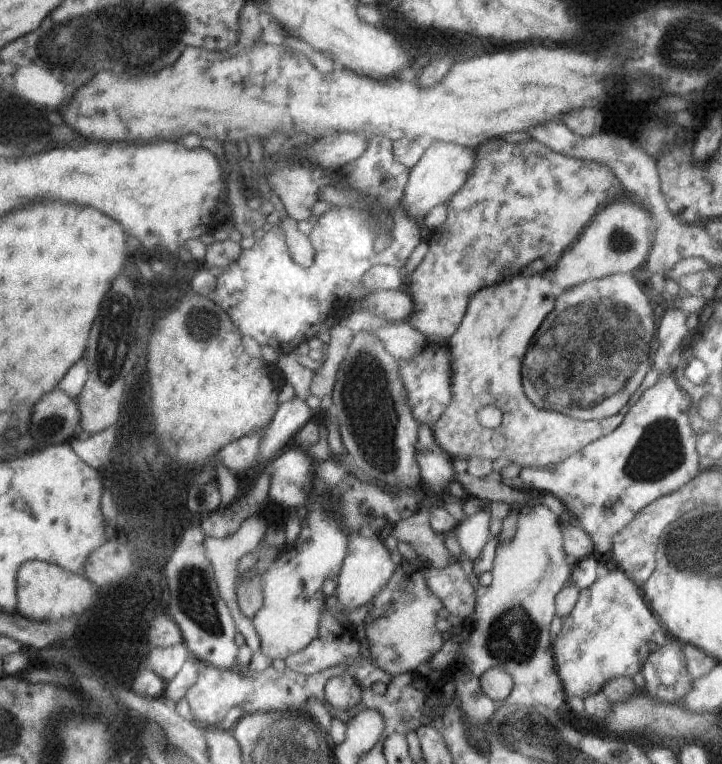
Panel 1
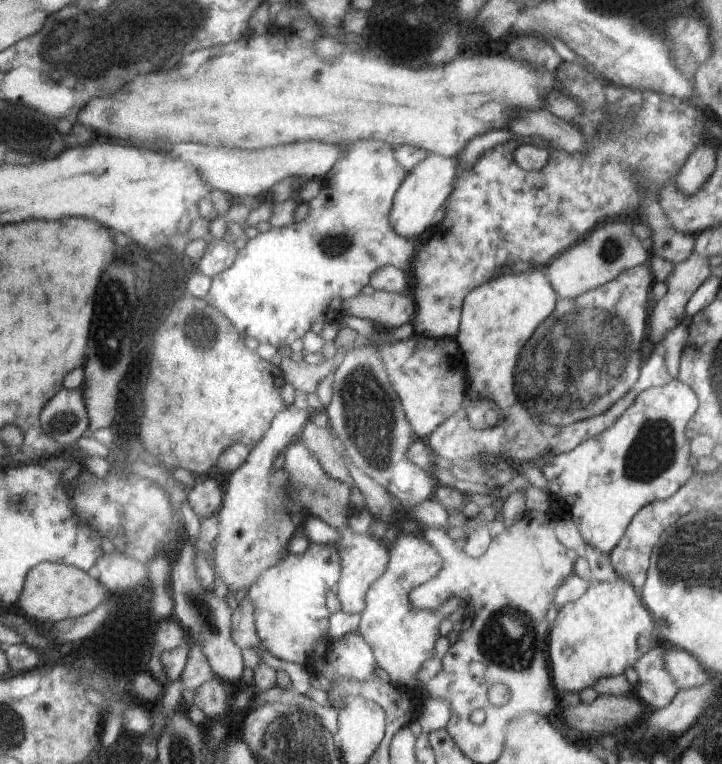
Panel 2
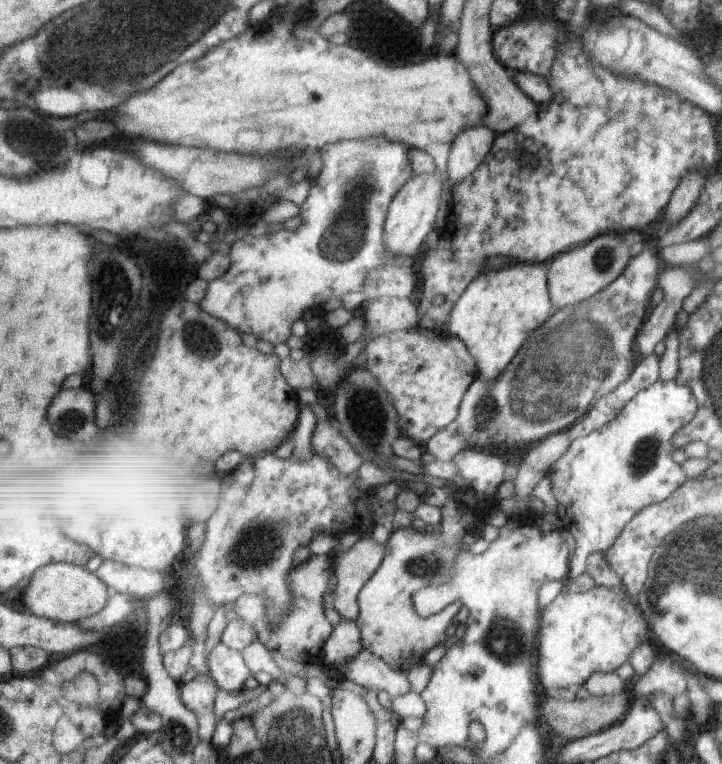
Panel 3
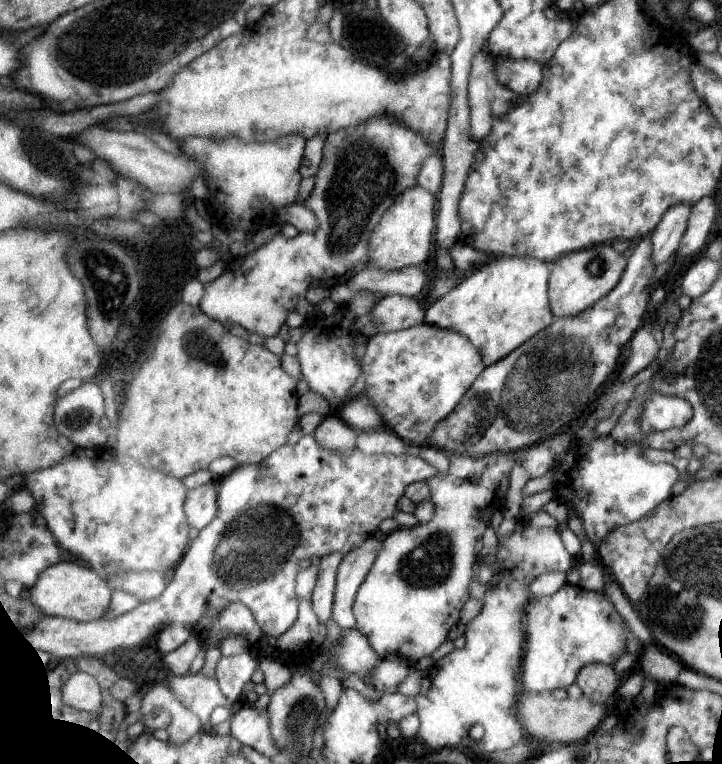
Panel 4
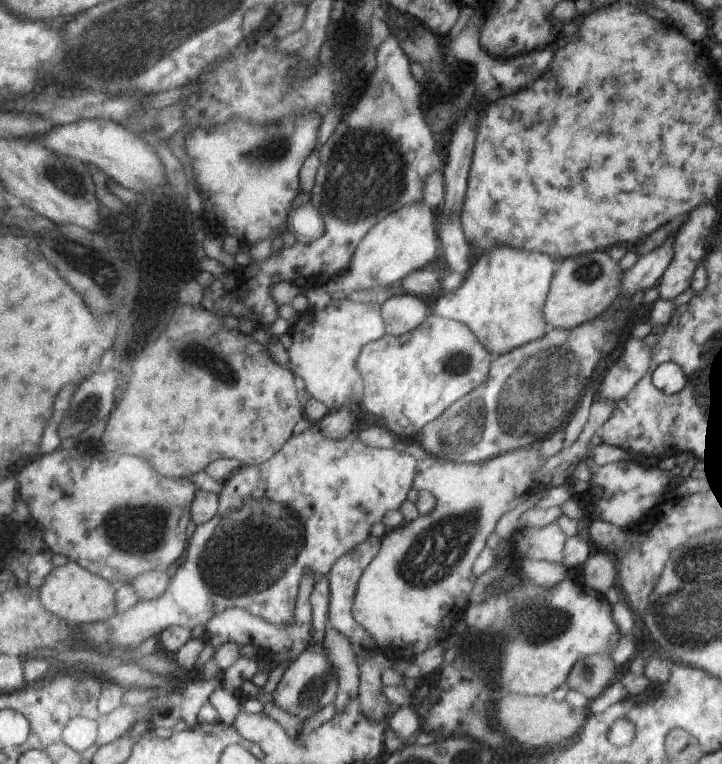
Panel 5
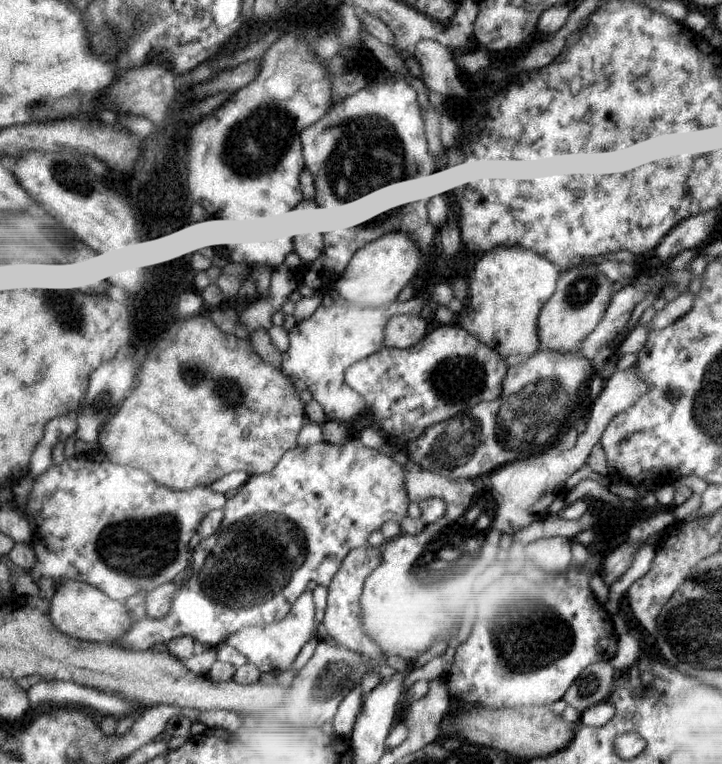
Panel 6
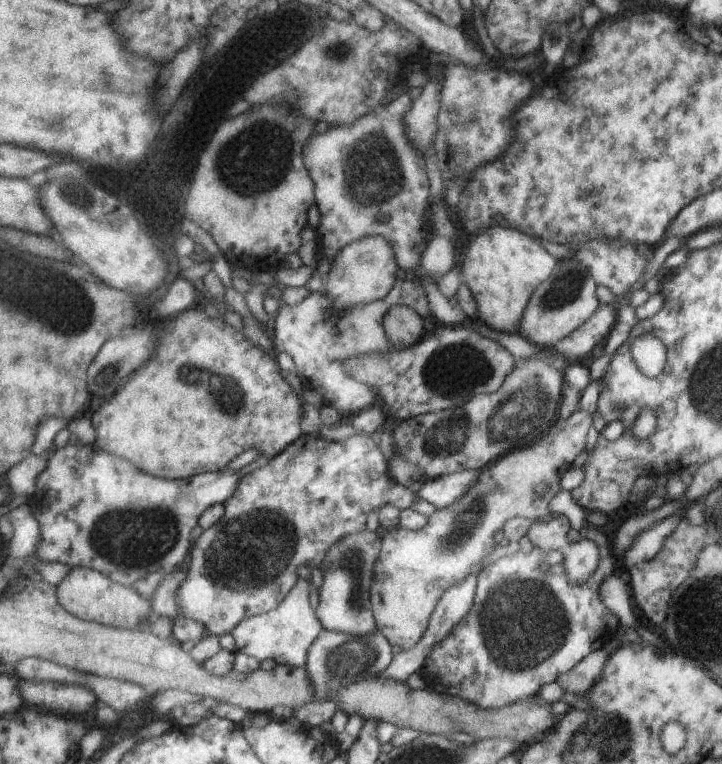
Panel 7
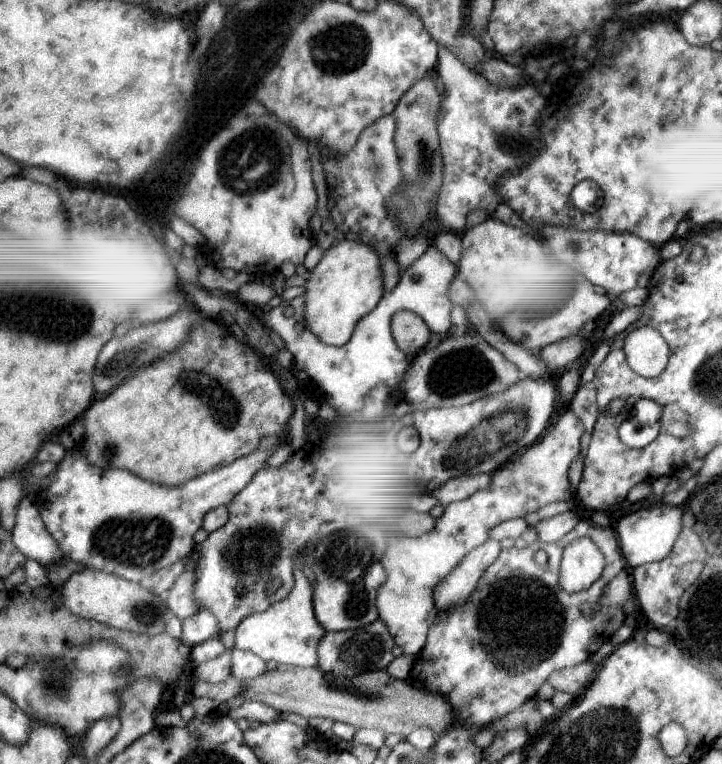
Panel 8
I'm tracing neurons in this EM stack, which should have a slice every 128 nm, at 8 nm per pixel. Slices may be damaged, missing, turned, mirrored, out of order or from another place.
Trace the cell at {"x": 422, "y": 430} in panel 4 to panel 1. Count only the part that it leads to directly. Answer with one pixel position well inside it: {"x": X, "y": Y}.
{"x": 429, "y": 397}

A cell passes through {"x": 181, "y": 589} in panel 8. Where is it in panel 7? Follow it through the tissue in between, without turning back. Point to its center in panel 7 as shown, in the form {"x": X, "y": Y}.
{"x": 163, "y": 600}

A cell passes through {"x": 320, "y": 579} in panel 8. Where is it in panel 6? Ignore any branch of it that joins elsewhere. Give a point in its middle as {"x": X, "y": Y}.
{"x": 342, "y": 622}

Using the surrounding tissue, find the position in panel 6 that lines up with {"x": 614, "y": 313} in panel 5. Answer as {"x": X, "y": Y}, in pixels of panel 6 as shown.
{"x": 616, "y": 326}

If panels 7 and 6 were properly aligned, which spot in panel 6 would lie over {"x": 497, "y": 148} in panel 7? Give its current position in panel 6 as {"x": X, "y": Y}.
{"x": 496, "y": 140}

